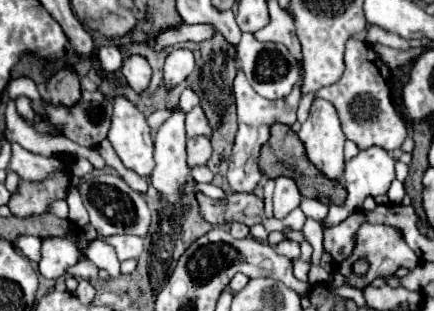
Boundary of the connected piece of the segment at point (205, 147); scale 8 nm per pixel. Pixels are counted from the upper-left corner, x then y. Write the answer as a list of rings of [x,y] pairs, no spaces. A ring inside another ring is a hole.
[[[206,137],[188,139],[188,167],[206,165],[210,157],[212,157],[212,145]]]

